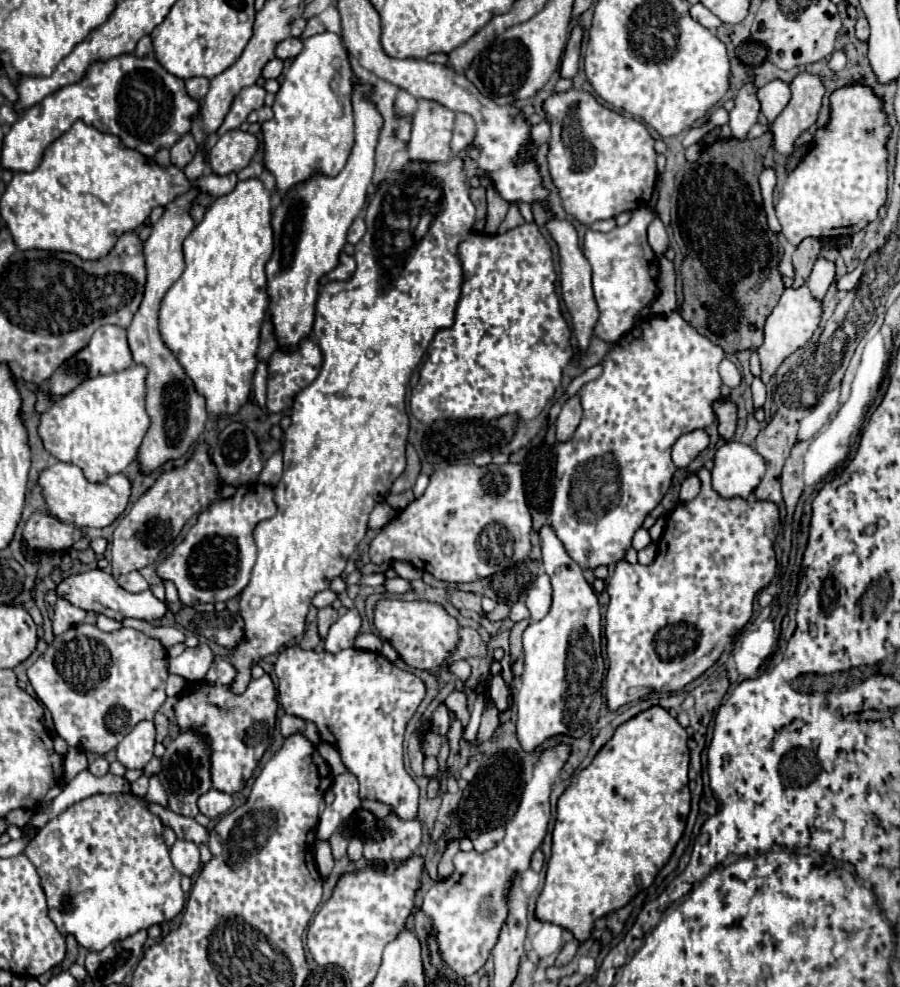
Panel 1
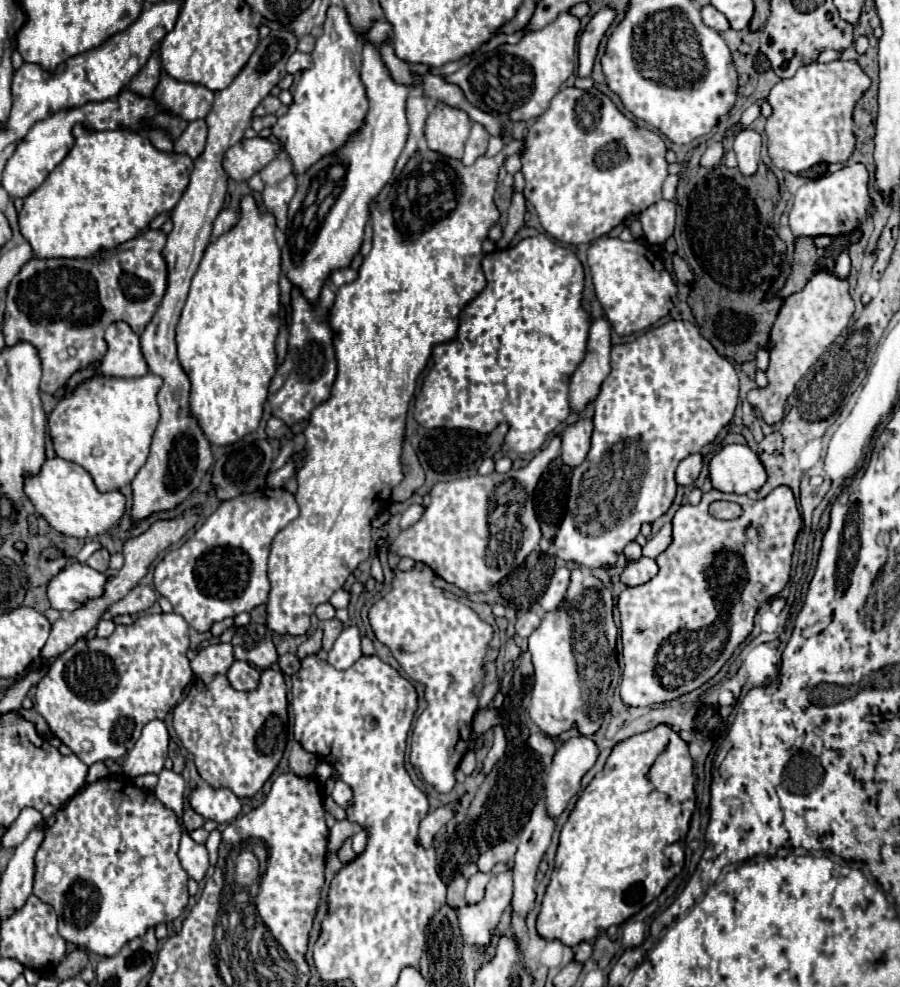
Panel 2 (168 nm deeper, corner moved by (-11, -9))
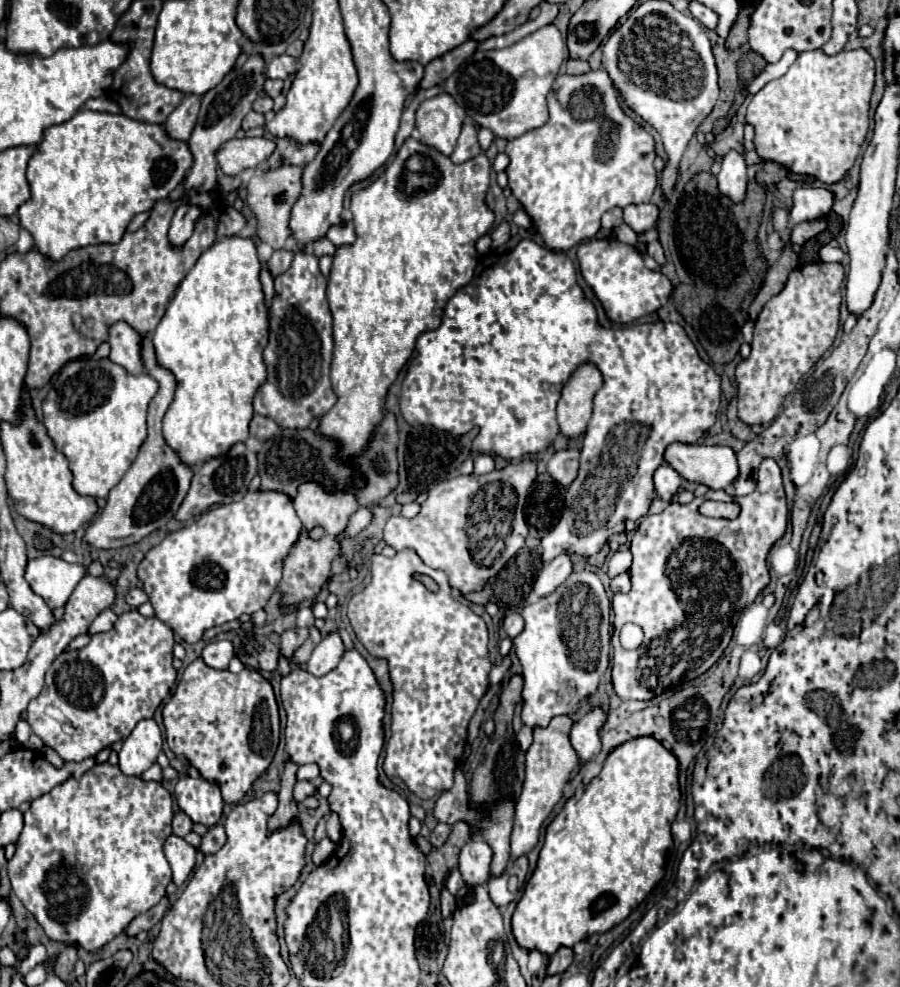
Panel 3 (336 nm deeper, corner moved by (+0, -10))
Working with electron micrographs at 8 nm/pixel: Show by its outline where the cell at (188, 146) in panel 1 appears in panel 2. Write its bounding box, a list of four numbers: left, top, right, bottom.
[174,120,206,158]

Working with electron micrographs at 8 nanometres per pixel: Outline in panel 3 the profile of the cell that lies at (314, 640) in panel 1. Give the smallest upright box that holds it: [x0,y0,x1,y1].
[281,629,309,657]

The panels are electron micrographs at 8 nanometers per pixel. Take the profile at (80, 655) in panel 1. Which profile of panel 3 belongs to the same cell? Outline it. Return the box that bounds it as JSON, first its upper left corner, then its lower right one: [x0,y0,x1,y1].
[25,609,177,763]

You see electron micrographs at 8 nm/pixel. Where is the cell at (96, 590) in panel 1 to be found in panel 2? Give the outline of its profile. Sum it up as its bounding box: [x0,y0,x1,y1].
[48,562,106,612]

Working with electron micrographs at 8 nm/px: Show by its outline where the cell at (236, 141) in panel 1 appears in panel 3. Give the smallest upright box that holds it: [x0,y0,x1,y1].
[217,137,275,175]

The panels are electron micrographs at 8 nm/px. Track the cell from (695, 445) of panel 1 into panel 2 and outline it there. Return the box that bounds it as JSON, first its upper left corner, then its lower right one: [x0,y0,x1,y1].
[674,454,702,486]

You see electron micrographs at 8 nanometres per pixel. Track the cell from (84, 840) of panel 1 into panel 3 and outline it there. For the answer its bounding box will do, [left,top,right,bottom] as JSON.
[7,763,173,953]

